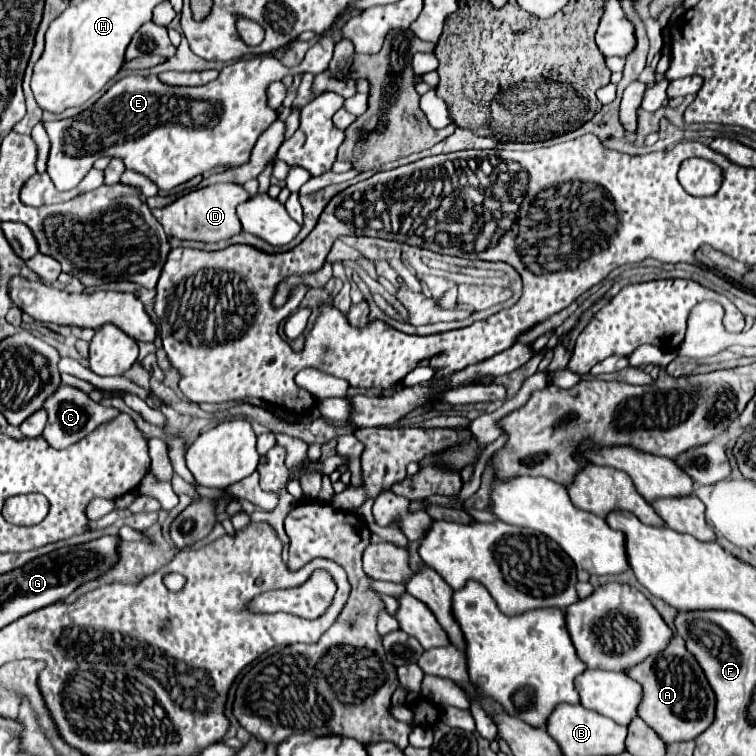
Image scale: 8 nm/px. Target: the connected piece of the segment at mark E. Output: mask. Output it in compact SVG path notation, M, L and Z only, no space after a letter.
M248 57L226 65L218 79L200 87L172 87L162 83L156 75L124 77L116 81L92 107L78 113L76 117L44 123L50 137L48 175L58 191L70 191L92 169L94 161L106 155L110 159L122 159L126 169L142 173L152 183L156 183L162 193L166 193L214 167L234 169L244 165L250 159L258 137L278 119L276 111L268 107L266 89L272 81L280 81L288 73L292 71L274 57Z

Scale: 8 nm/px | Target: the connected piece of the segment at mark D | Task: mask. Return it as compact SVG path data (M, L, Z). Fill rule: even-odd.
M216 183L196 191L186 193L184 197L176 199L174 203L154 209L152 215L160 221L168 237L186 239L186 241L204 241L204 243L218 243L222 239L230 239L242 231L240 221L236 217L236 207L242 201L248 201L250 195L242 185L234 183Z

